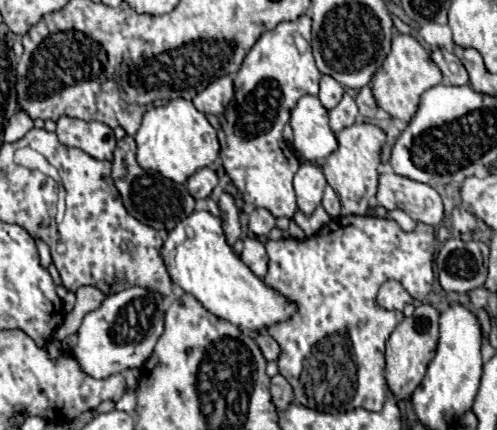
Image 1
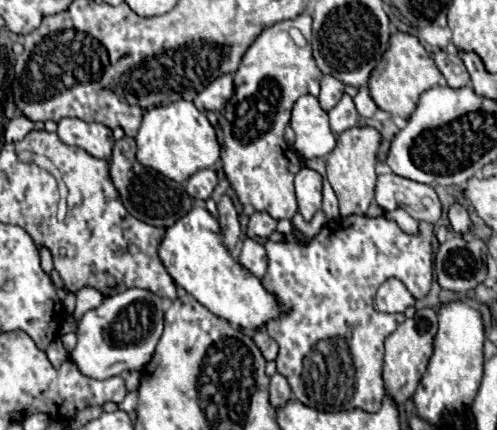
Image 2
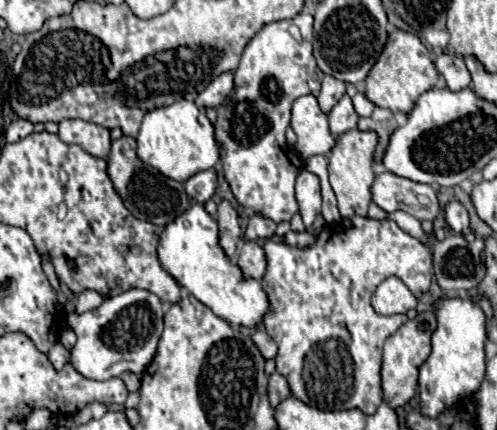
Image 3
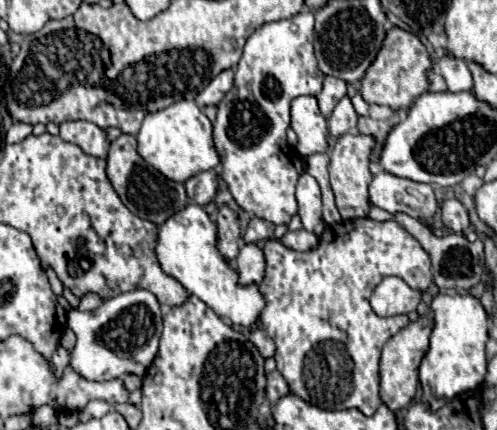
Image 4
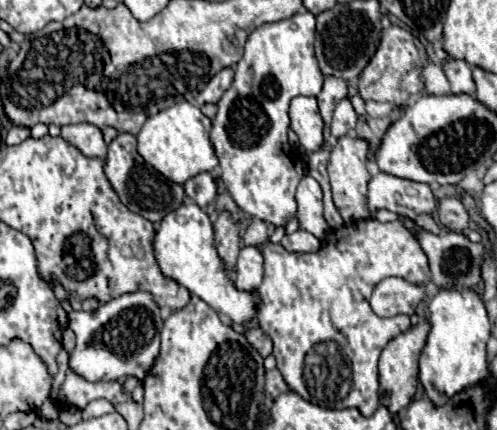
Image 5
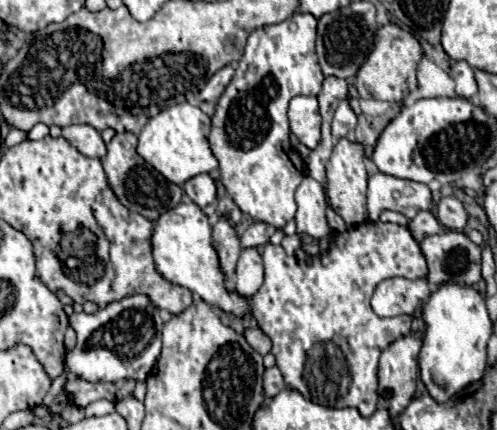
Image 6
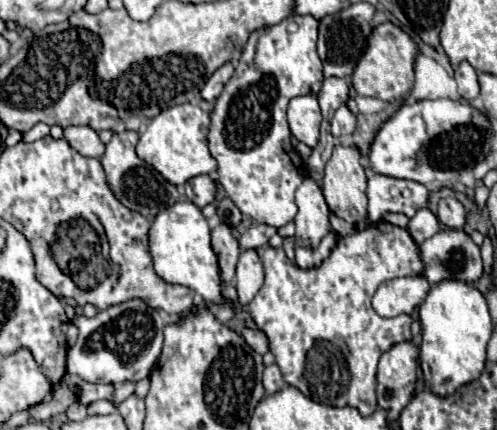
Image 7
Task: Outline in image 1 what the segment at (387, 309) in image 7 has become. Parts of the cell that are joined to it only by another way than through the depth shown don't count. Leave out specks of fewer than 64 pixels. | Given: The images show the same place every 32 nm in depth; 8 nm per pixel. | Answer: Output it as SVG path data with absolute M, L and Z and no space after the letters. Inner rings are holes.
M390 280L386 282L382 288L380 288L380 294L378 294L378 300L384 308L388 310L402 310L406 304L412 304L414 298L402 288L402 284Z

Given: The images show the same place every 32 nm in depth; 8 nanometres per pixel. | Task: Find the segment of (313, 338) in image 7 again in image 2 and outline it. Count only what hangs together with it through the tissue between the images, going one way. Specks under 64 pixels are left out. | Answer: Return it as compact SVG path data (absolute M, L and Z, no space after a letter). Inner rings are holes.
M346 216L328 222L308 242L266 242L268 272L262 278L266 290L270 290L282 304L282 316L268 322L266 332L278 342L280 354L276 358L280 374L292 386L294 398L304 406L324 412L340 412L362 408L366 412L378 412L386 396L382 380L384 364L384 340L404 322L404 314L382 314L374 308L374 296L378 286L388 278L398 278L412 292L416 300L422 300L430 292L434 278L434 226L420 222L418 234L406 234L394 220L370 218L370 216Z

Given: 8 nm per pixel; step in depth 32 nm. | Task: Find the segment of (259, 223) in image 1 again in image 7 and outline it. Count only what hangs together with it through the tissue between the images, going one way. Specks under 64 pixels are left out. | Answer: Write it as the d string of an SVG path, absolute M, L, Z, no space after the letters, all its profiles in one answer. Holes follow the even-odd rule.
M252 224L240 238L240 248L242 250L248 250L248 248L260 248L260 246L266 246L268 240L276 234L276 228L272 226L266 226L266 224Z

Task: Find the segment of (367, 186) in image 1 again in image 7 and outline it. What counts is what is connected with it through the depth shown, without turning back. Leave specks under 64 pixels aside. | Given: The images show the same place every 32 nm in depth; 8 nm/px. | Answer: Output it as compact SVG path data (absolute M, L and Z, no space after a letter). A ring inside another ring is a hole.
M336 146L332 158L326 164L324 170L324 180L322 180L322 192L324 198L330 206L330 210L344 218L350 224L358 224L362 218L368 216L366 212L366 174L364 174L364 166L360 164L360 150L356 146Z

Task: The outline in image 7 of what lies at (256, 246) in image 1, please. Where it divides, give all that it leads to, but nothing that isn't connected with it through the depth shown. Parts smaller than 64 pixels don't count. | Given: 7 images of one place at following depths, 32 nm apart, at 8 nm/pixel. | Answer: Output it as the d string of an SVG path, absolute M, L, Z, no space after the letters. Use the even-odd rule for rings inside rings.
M242 250L236 266L236 290L242 304L248 304L264 284L262 260L256 250Z

